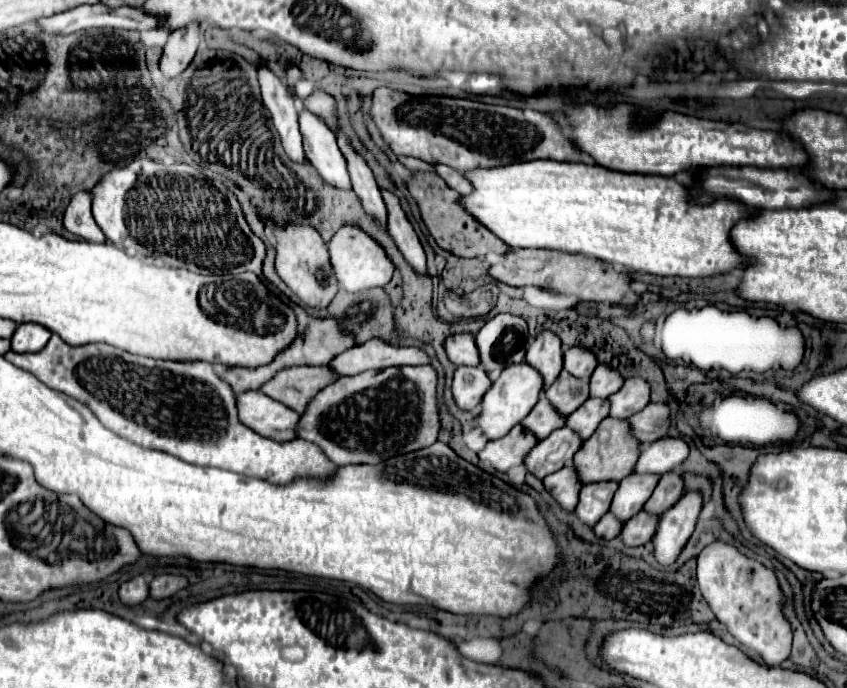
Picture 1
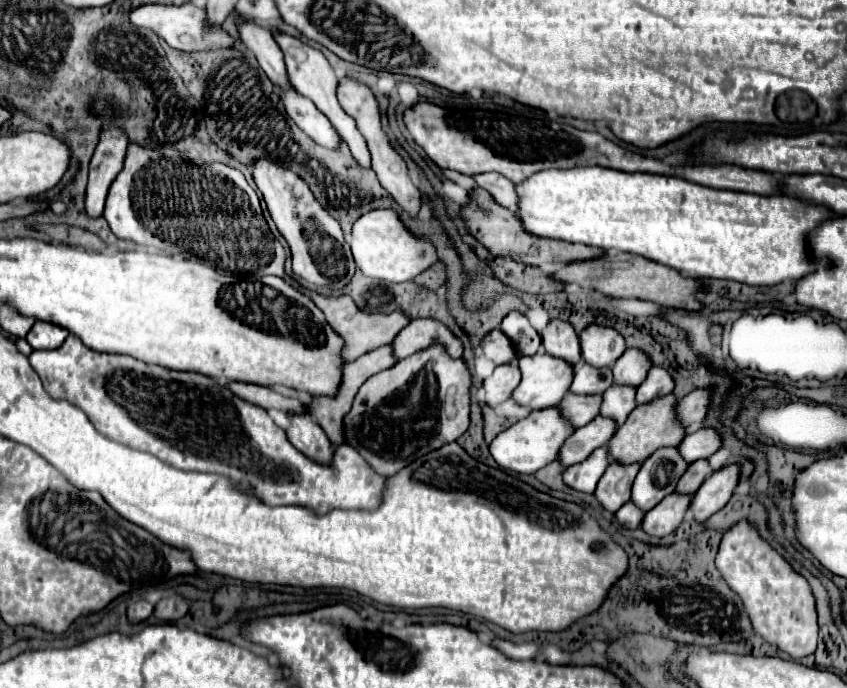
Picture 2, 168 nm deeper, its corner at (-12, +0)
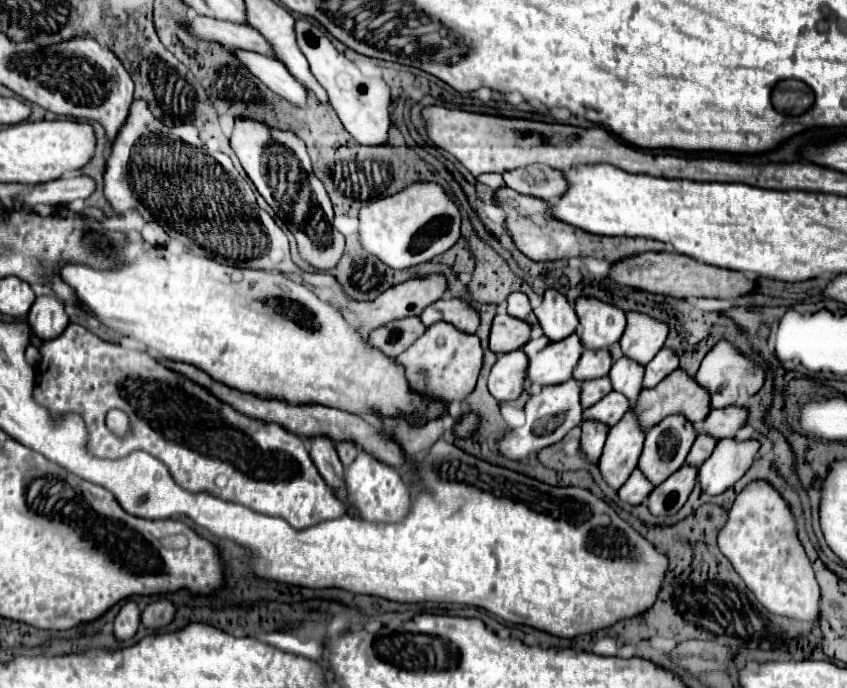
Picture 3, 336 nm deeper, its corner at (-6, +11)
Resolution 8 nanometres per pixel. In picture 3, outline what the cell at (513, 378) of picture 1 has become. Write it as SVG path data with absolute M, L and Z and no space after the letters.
M578 334L560 342L550 342L546 336L530 340L522 346L528 356L526 384L562 384L572 376L574 366L582 354L582 342Z

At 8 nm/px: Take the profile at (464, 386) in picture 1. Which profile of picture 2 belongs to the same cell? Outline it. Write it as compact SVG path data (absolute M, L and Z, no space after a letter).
M506 363L506 365L498 365L494 375L490 375L484 381L484 391L486 391L486 405L496 407L500 403L504 403L506 399L510 399L512 391L516 389L516 385L520 383L520 369L518 363Z

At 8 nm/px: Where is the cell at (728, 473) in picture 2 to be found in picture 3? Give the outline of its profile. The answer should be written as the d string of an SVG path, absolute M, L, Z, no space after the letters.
M718 440L712 456L698 470L702 492L716 496L728 490L752 466L760 444L756 440Z

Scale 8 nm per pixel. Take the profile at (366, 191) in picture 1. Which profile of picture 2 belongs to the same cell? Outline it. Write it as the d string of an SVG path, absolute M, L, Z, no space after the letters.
M272 29L272 35L276 37L282 53L284 53L284 63L286 63L286 69L288 69L288 79L292 81L292 87L302 93L304 97L312 99L314 105L330 119L330 123L334 125L334 129L340 133L340 137L348 143L352 155L356 157L356 161L362 165L362 167L370 167L370 153L368 153L368 147L366 147L366 141L364 137L360 135L360 131L356 129L356 123L350 115L344 113L344 109L340 107L338 103L338 97L336 97L336 87L338 87L338 77L336 73L332 71L330 63L326 61L326 57L322 55L322 51L302 43L300 39L292 37L292 35L286 35L282 33L280 29Z

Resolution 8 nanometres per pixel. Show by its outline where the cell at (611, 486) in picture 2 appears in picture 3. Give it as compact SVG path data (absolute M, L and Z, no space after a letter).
M626 414L616 426L610 428L604 452L600 456L598 468L604 482L618 490L634 472L644 444L644 432L638 430L634 414Z

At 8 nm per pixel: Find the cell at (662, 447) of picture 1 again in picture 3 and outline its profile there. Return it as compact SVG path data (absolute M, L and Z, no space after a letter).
M738 406L710 410L706 420L696 428L696 434L706 434L712 436L714 440L732 438L744 426L744 420L746 420L746 410Z

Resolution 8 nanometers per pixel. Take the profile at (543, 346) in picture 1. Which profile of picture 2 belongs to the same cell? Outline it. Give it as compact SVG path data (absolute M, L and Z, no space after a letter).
M552 319L542 329L542 345L544 345L546 353L566 359L572 365L576 365L580 361L578 333L574 331L574 327L568 321Z

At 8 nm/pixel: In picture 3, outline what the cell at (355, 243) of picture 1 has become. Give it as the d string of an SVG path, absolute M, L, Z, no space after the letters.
M416 182L406 190L370 202L360 210L360 246L394 270L410 268L446 252L460 238L460 210L442 186Z

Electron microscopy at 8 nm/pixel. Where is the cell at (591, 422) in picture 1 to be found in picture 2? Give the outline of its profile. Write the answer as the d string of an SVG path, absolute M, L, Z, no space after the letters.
M612 385L604 393L604 403L600 409L600 415L612 417L618 425L622 425L628 419L628 413L636 407L636 387L632 385Z

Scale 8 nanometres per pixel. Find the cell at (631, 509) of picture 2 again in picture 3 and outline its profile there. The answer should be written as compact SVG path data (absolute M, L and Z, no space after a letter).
M634 470L630 474L630 478L626 480L626 484L618 490L618 496L622 502L636 506L636 504L642 504L650 492L652 492L650 482L646 482L646 478L640 474L640 470Z

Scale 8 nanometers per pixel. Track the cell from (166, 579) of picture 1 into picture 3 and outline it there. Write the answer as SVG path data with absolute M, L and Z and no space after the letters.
M160 598L156 602L150 602L144 612L142 612L142 622L144 626L148 628L158 628L158 626L164 626L168 624L172 618L174 618L174 604L168 600L168 598Z

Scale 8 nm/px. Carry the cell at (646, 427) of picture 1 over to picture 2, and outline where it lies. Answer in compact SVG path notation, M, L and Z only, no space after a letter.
M696 389L678 403L678 417L686 429L704 427L704 419L712 405L712 389Z

